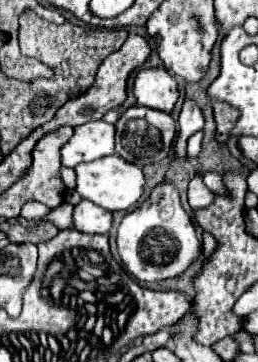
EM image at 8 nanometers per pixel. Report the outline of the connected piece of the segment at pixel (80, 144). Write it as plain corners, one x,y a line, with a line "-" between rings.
103,120
73,128
73,136
61,148
61,164
67,168
115,154
115,126

